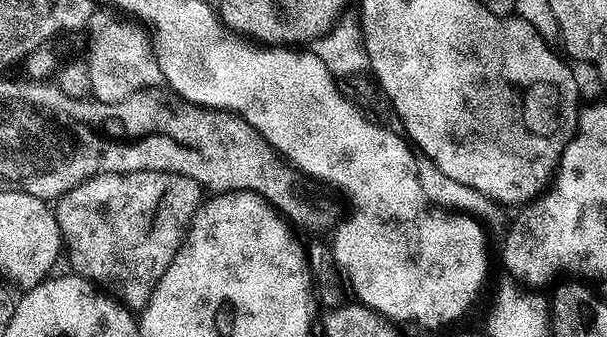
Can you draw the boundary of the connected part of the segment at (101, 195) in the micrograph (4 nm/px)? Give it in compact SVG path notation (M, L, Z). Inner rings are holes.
M129 172L128 174L98 174L86 178L54 203L65 258L80 278L94 282L100 290L123 303L132 312L142 312L153 288L165 276L165 268L185 241L191 218L199 211L205 191L189 176L169 172Z

